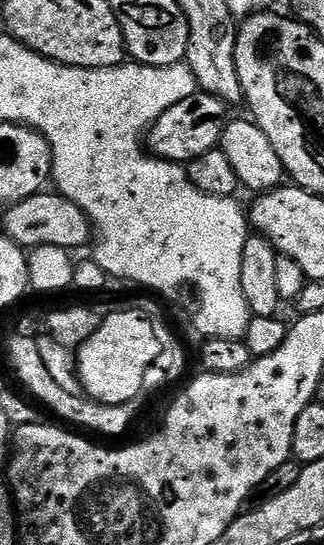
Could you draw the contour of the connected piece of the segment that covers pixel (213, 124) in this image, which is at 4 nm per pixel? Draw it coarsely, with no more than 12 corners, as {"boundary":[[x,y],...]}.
{"boundary":[[197,92],[152,125],[147,149],[181,164],[220,145],[229,103]]}

